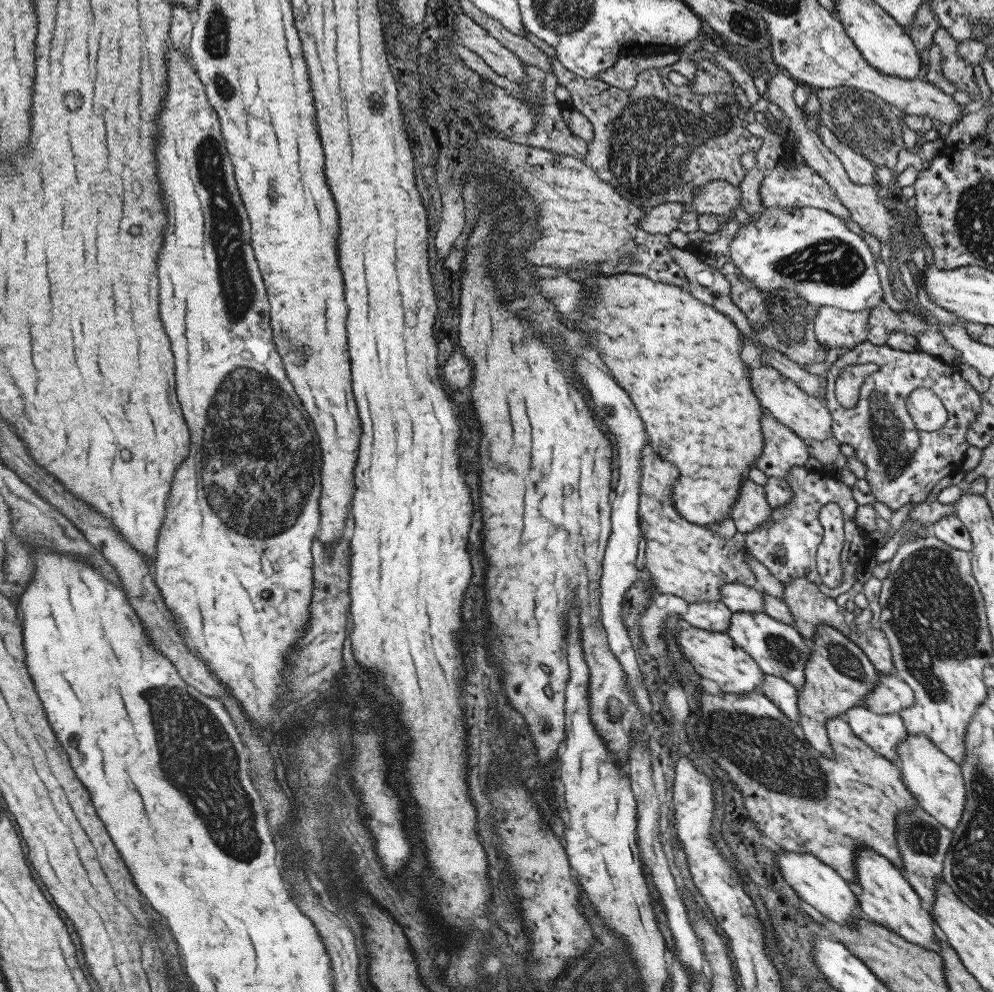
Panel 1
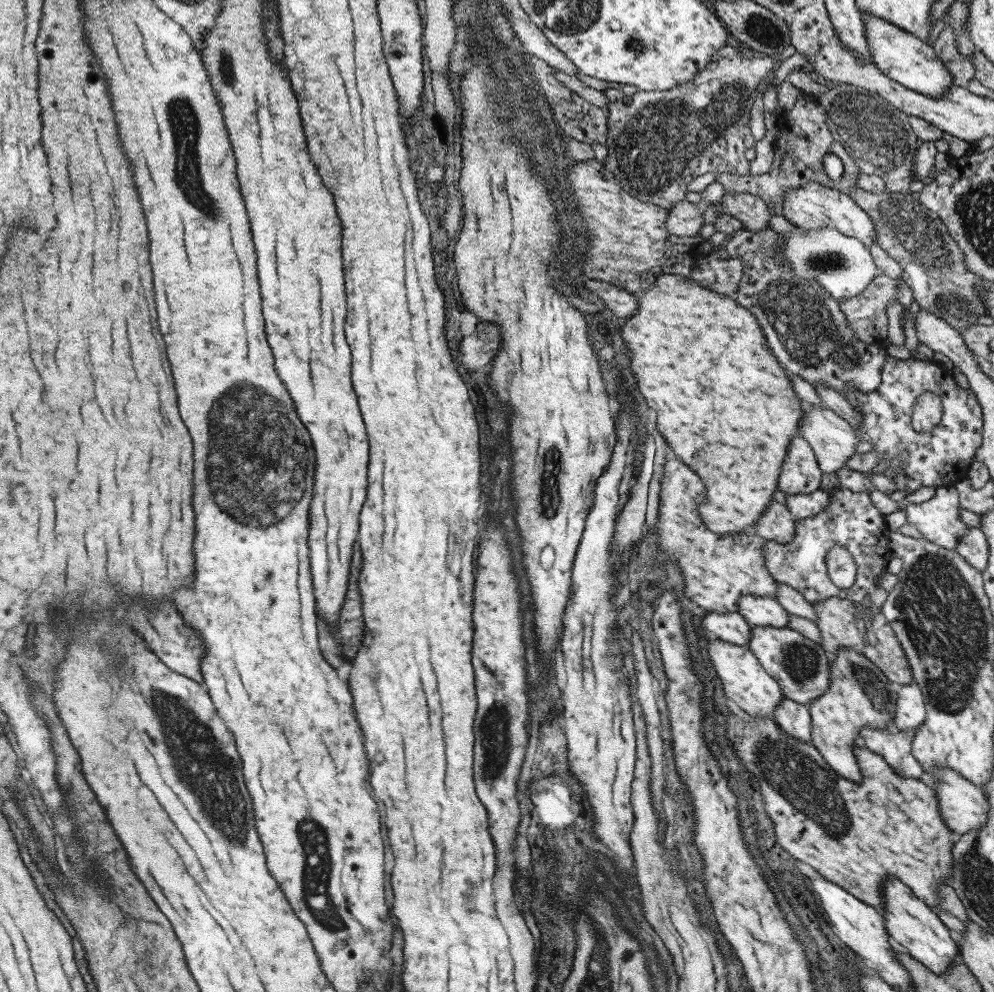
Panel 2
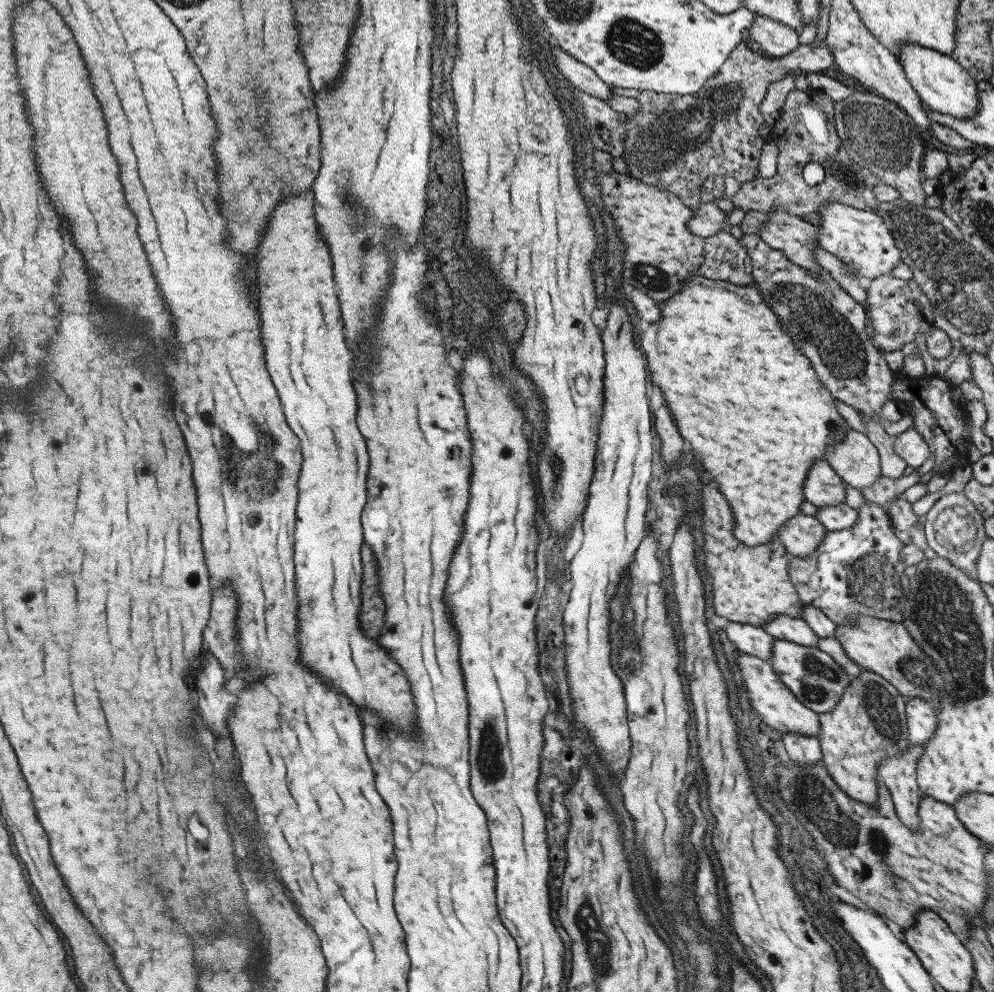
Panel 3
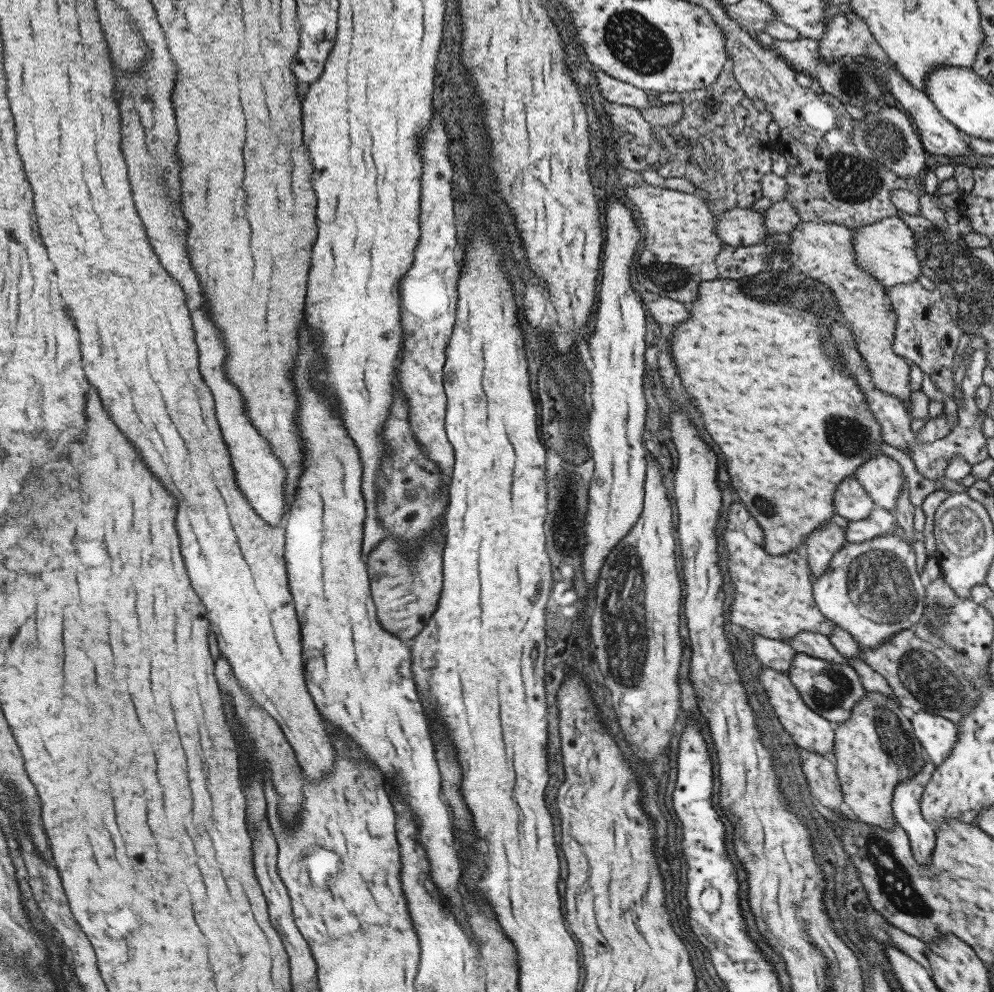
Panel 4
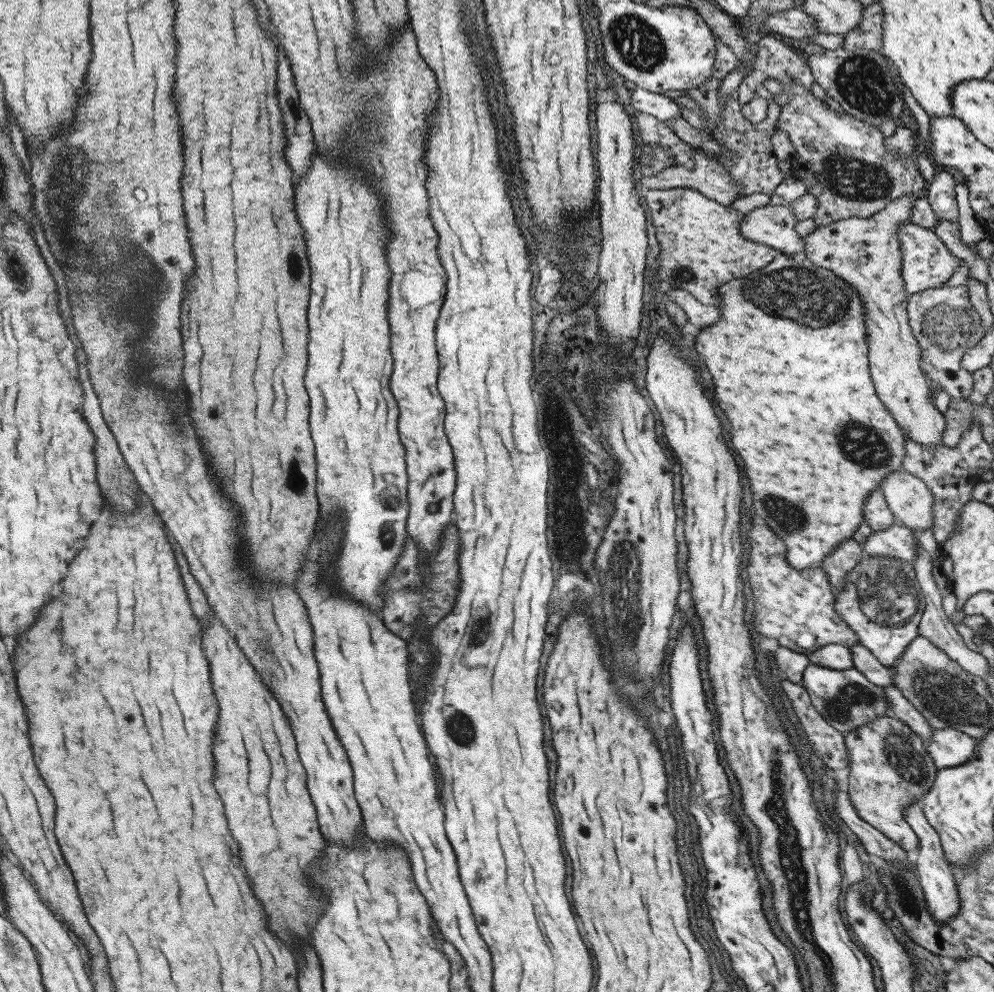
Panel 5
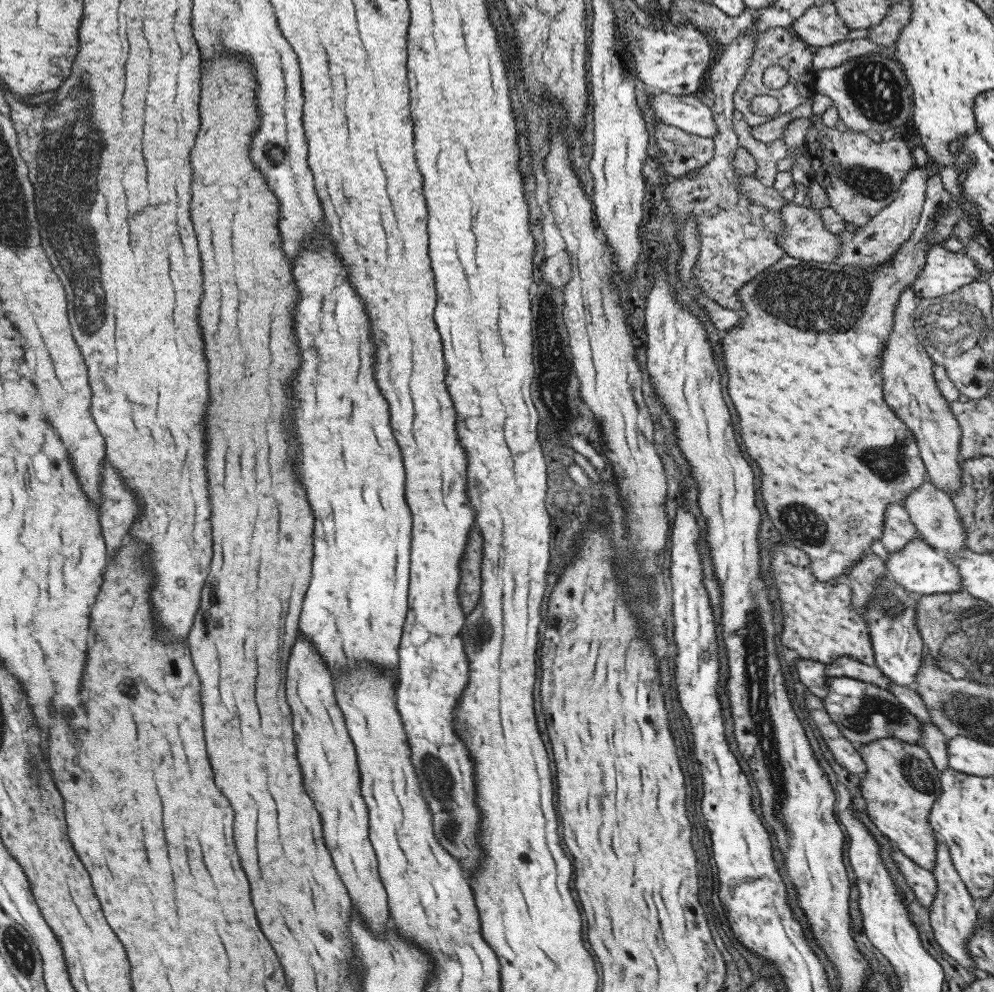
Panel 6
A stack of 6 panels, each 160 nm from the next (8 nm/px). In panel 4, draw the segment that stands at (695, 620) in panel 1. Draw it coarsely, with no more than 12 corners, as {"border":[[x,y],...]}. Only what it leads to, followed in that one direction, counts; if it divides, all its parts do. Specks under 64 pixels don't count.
{"border":[[785,641],[750,642],[763,667],[786,674],[795,652]]}

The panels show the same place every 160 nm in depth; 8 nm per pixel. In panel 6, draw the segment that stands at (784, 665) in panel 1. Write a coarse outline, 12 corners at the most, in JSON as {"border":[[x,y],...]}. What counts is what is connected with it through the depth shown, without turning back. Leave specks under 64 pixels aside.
{"border":[[827,677],[821,701],[857,749],[921,745],[921,724],[887,689]]}

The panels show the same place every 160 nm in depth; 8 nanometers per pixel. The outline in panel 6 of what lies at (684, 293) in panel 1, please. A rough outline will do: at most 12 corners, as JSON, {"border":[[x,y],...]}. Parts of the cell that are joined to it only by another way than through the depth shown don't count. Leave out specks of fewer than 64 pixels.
{"border":[[929,177],[875,269],[736,290],[725,390],[819,581],[927,480],[885,404],[897,297],[976,206]]}

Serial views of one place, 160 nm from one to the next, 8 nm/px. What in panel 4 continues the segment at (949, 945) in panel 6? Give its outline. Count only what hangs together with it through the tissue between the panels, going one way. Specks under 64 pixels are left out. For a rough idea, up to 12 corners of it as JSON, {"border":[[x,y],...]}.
{"border":[[927,762],[899,781],[892,815],[908,836],[915,862],[929,864],[933,827],[920,798],[935,765]]}

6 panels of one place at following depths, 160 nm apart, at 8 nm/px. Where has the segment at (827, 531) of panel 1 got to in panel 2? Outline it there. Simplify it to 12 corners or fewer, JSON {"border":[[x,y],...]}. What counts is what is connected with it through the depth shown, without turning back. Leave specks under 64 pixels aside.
{"border":[[833,544],[823,563],[835,587],[854,584],[855,564],[843,546]]}

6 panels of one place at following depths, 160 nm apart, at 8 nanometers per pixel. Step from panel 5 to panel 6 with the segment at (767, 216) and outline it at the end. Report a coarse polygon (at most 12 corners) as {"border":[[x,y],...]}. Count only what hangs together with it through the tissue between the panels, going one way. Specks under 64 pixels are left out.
{"border":[[791,201],[778,208],[777,245],[789,257],[830,262],[841,241],[819,214]]}

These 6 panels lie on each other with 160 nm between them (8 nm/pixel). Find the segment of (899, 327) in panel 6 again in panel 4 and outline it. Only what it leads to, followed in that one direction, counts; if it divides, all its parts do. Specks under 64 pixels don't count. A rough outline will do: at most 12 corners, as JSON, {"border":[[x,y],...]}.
{"border":[[799,222],[789,262],[827,287],[873,386],[909,406],[887,289],[855,263],[853,227]]}

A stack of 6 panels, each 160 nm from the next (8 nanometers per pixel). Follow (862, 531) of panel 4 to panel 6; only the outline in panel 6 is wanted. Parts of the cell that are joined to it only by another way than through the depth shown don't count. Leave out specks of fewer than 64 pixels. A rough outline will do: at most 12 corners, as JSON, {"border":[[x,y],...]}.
{"border":[[915,537],[884,565],[917,596],[962,590],[957,567]]}

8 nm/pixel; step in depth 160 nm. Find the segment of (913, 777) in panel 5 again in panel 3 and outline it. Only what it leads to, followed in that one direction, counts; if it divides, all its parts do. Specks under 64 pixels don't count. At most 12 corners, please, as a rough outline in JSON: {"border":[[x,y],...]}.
{"border":[[861,668],[817,714],[821,764],[876,807],[878,763],[903,754],[905,698]]}

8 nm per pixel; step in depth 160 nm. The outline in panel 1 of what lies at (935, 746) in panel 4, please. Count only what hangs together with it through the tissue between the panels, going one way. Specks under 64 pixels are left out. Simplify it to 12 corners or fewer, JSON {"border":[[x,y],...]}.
{"border":[[879,673],[864,698],[877,714],[898,714],[913,691],[895,673]]}

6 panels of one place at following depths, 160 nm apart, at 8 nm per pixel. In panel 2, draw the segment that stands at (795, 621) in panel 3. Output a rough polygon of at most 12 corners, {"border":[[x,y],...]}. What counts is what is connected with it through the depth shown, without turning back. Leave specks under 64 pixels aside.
{"border":[[741,595],[737,610],[749,626],[788,627],[775,598]]}

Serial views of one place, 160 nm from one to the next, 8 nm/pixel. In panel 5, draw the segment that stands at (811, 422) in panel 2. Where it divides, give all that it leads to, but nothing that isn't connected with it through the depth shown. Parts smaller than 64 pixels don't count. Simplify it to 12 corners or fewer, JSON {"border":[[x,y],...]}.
{"border":[[897,469],[878,490],[898,524],[931,529],[933,497]]}

